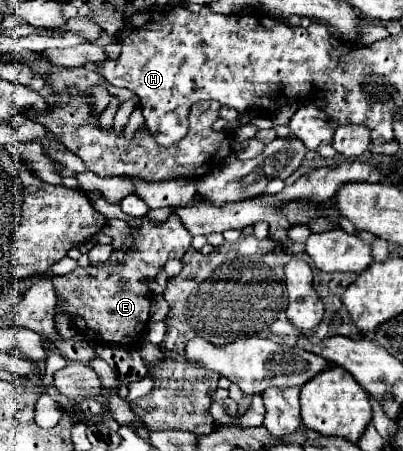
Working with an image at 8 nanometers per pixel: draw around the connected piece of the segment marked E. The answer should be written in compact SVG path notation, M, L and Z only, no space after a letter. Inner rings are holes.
M143 217L143 225L139 227L139 233L131 231L131 235L135 239L137 251L113 251L113 255L107 263L77 267L73 273L69 273L65 277L53 277L57 295L65 301L63 307L71 313L79 333L87 339L115 343L115 345L139 345L143 341L143 333L149 323L149 307L151 307L151 297L153 297L153 293L143 283L143 279L155 277L167 259L171 259L171 257L181 259L191 245L189 231L185 231L185 227L181 227L181 223L177 223L177 219L169 219L169 223L155 225Z

